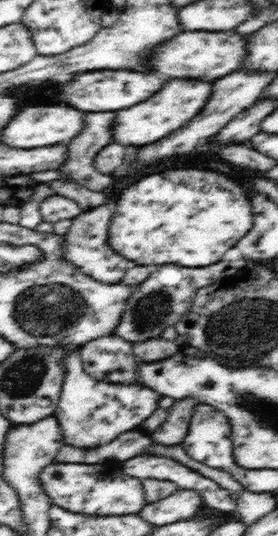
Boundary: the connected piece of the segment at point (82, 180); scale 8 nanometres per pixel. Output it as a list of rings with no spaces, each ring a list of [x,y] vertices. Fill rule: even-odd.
[[[88,112],[84,116],[82,132],[66,141],[67,157],[56,168],[62,171],[62,179],[75,180],[80,186],[96,192],[108,186],[108,176],[100,176],[94,166],[96,152],[112,142],[110,126],[114,116],[114,112]]]

